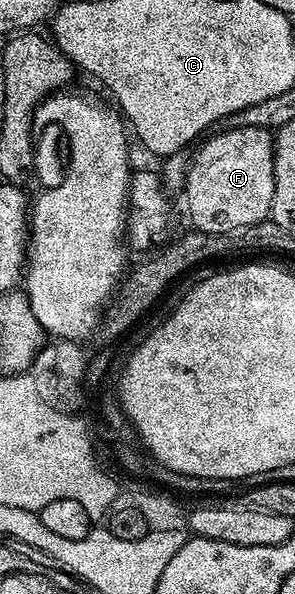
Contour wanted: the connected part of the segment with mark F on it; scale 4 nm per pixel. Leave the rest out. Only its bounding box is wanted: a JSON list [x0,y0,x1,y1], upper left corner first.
[183,126,274,234]

